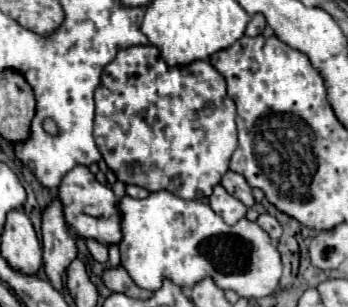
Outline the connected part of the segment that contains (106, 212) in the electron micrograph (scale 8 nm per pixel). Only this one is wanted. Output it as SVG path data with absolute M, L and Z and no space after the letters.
M76 165L70 173L66 173L66 177L64 177L62 183L60 183L58 197L60 197L60 201L62 201L64 217L66 217L68 225L70 225L80 237L94 237L94 239L102 241L104 245L120 243L122 235L120 235L118 199L116 199L116 195L112 193L112 189L104 187L102 183L98 183L98 179L90 173L88 167Z

